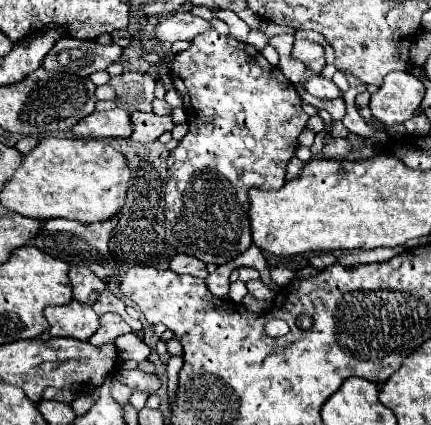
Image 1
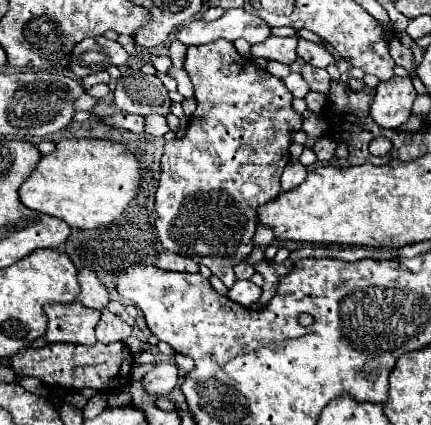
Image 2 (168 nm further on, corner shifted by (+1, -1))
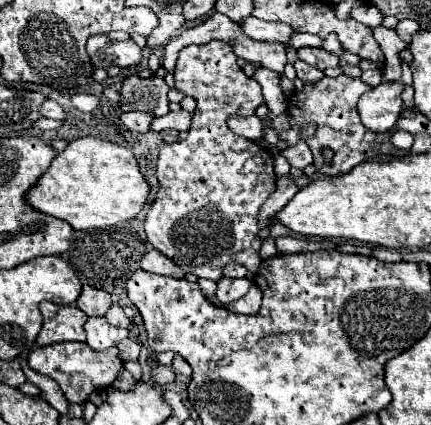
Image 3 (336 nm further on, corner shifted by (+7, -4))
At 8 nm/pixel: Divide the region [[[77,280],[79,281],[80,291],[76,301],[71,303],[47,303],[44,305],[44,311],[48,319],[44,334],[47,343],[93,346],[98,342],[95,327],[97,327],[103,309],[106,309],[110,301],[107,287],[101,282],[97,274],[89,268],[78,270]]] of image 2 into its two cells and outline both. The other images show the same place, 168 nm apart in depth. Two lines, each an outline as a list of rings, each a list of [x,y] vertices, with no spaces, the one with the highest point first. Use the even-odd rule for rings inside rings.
[[[89,268],[78,270],[77,280],[79,281],[80,291],[76,301],[81,302],[91,309],[103,311],[109,303],[107,287],[101,279]]]
[[[79,301],[44,305],[48,323],[44,338],[47,343],[70,343],[93,346],[95,327],[102,311],[91,309]]]

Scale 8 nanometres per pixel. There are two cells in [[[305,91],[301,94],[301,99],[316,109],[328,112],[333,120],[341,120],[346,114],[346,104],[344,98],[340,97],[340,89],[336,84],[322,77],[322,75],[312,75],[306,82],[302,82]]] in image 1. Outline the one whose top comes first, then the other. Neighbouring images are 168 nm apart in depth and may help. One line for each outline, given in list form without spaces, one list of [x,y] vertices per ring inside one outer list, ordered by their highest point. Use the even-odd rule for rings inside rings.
[[[312,75],[308,77],[306,82],[302,82],[303,87],[307,91],[307,93],[311,93],[314,97],[328,100],[328,99],[337,99],[340,97],[340,89],[336,87],[336,84],[330,81],[330,79],[326,79],[326,77],[322,77],[322,75]]]
[[[305,90],[301,94],[301,99],[310,105],[314,105],[316,109],[328,112],[333,120],[341,120],[346,114],[346,104],[344,103],[344,98],[342,97],[337,97],[337,99],[323,100],[314,97],[311,93],[307,93]]]

